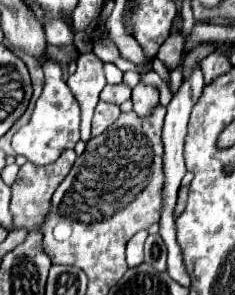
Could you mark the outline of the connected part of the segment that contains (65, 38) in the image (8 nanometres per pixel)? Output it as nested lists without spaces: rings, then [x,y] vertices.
[[[64,21],[46,23],[44,29],[46,29],[46,37],[48,37],[48,43],[50,45],[66,47],[66,45],[72,45],[74,43],[74,31],[68,25],[64,25]]]

